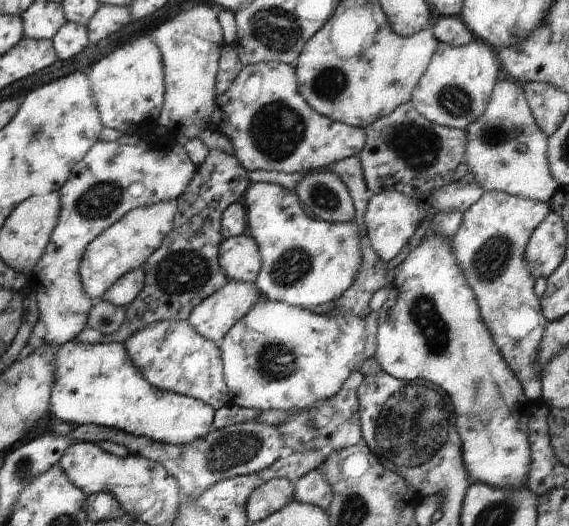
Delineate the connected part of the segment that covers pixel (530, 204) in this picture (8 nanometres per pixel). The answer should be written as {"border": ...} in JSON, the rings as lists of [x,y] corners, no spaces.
{"border":[[[488,191],[482,194],[478,203],[474,203],[463,213],[462,223],[451,239],[456,261],[476,297],[482,323],[488,328],[492,341],[496,343],[500,355],[520,381],[524,395],[530,402],[541,399],[541,368],[536,365],[538,361],[536,355],[549,321],[542,315],[542,306],[534,294],[535,278],[526,267],[528,263],[524,261],[524,250],[536,226],[540,225],[550,212],[549,203],[514,196],[506,192]]]}

